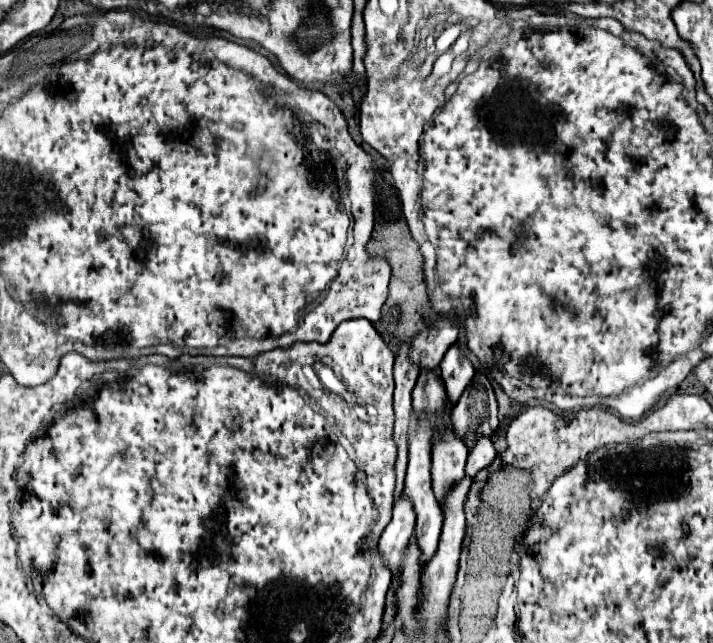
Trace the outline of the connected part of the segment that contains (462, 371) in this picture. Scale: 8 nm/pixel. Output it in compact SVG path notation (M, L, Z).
M452 344L450 350L446 352L444 360L440 362L440 376L446 386L446 394L452 402L458 402L460 394L464 388L470 384L474 376L474 366L472 362L462 354L458 344Z

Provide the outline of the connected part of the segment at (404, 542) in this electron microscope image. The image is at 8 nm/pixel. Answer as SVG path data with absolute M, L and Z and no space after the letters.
M400 496L400 500L396 500L394 508L392 508L392 520L388 522L388 526L384 528L384 532L380 536L380 552L382 552L388 568L394 572L392 588L390 588L390 594L386 596L384 618L388 618L388 620L396 612L394 592L396 592L396 584L398 584L398 576L400 576L400 562L402 562L404 550L410 542L410 536L414 532L414 524L416 524L416 514L414 514L412 502L406 496Z

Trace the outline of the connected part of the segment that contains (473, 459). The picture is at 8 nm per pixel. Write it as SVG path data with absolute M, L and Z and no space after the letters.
M480 438L476 440L474 448L468 454L468 464L466 464L466 474L476 476L478 470L486 468L492 464L492 460L496 458L496 448L492 444L490 438Z

